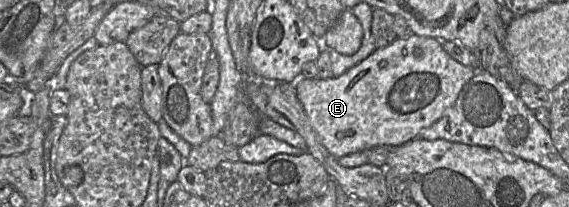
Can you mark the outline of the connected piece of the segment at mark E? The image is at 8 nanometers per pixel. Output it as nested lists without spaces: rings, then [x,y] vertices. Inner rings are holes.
[[[410,33],[408,36],[397,37],[391,44],[384,48],[375,49],[366,59],[359,64],[353,66],[339,77],[331,77],[328,79],[320,79],[319,77],[307,79],[299,78],[295,81],[295,89],[297,97],[303,106],[303,109],[309,119],[310,125],[315,131],[319,141],[327,149],[327,151],[336,159],[343,156],[361,152],[363,150],[384,146],[396,147],[401,146],[414,138],[418,137],[420,131],[430,127],[433,123],[439,120],[443,112],[452,106],[466,83],[468,83],[476,74],[476,70],[462,65],[454,60],[444,49],[441,40],[432,37],[418,36]]]

